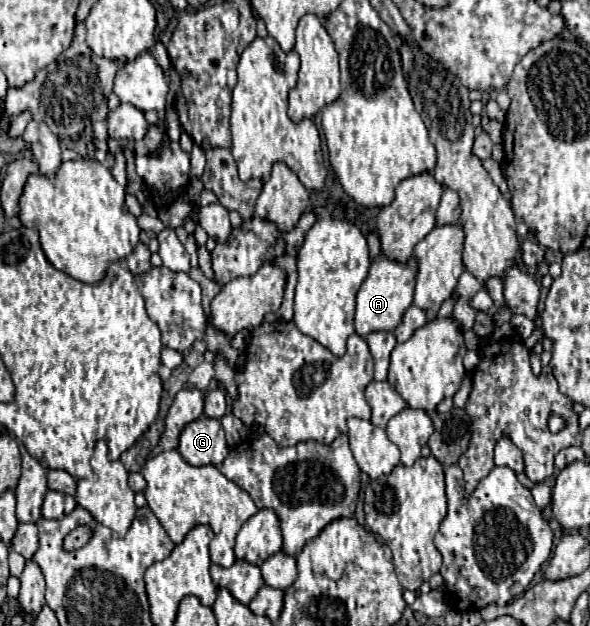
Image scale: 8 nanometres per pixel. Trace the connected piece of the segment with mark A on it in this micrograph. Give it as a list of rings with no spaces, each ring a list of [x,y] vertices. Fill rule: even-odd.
[[[379,253],[371,261],[369,275],[363,287],[357,293],[357,313],[355,313],[355,331],[365,337],[371,331],[393,331],[399,323],[403,313],[413,303],[413,289],[417,277],[417,259],[411,257],[407,263],[391,261],[383,253]]]

